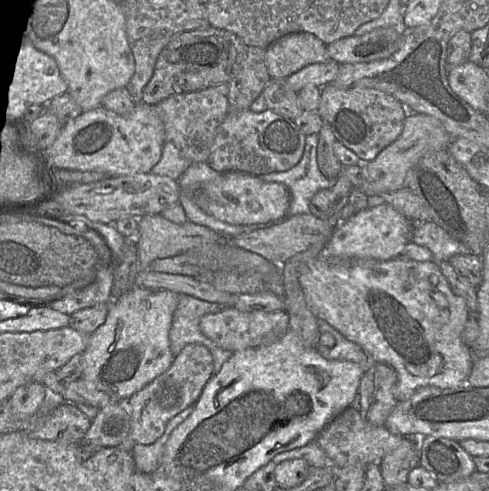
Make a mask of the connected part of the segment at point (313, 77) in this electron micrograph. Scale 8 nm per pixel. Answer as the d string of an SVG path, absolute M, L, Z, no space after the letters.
M333 60L311 64L290 75L286 82L295 92L309 84L322 88L335 80L339 68L340 64Z

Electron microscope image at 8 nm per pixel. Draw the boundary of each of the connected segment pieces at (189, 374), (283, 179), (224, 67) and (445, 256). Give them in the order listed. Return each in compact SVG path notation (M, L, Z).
M188 344L173 358L171 366L126 402L130 428L125 439L117 446L119 450L133 453L136 444L149 445L164 432L167 422L198 400L204 386L213 376L213 358L203 345Z
M306 135L305 149L299 163L283 172L259 175L266 182L283 184L290 192L290 205L278 224L298 214L310 214L310 200L316 192L330 189L332 181L325 177L317 164L319 135Z
M212 27L184 31L172 37L160 52L154 72L142 92L141 102L157 105L165 98L199 91L228 81L245 58L247 45L236 34Z
M432 221L414 225L411 241L431 251L435 262L449 261L458 254L471 254L470 249L453 239L444 229Z

